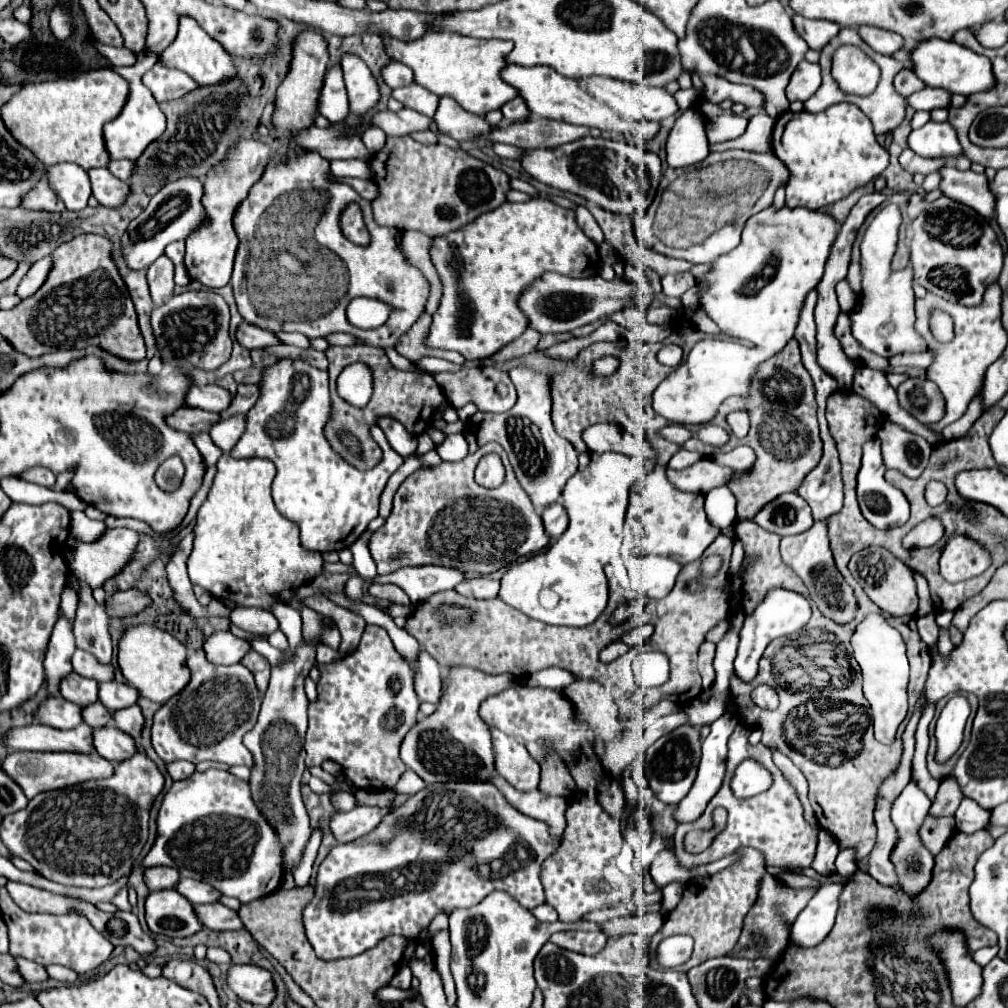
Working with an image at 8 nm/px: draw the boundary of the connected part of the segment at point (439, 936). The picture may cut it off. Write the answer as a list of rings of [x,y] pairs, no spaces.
[[[440,931],[432,939],[432,955],[434,955],[434,967],[438,969],[442,981],[444,981],[444,991],[448,997],[448,1005],[454,1007],[456,993],[454,993],[454,979],[450,973],[450,938],[449,931]]]

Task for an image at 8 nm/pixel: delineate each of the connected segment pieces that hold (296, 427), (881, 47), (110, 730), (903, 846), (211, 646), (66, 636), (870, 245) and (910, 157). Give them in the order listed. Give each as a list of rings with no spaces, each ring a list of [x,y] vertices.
[[[284,357],[274,365],[262,369],[262,379],[258,383],[260,397],[256,405],[246,413],[246,429],[240,441],[230,451],[232,457],[266,457],[276,465],[276,476],[272,482],[272,498],[282,517],[296,523],[300,529],[300,543],[310,551],[340,551],[350,547],[366,529],[366,525],[378,515],[378,497],[390,479],[390,475],[402,465],[402,457],[390,449],[380,427],[372,425],[370,435],[382,449],[382,459],[376,467],[360,471],[354,465],[346,465],[342,457],[330,447],[324,435],[324,427],[332,415],[332,401],[328,391],[328,371],[308,365],[300,359]]]
[[[862,25],[862,27],[858,27],[858,35],[862,37],[862,41],[872,51],[882,53],[882,55],[892,55],[894,51],[904,47],[904,39],[898,37],[898,33],[892,33],[892,31],[886,31],[886,29]]]
[[[110,725],[94,729],[92,745],[100,757],[104,757],[112,763],[122,761],[136,753],[136,741],[132,737],[126,737],[126,733],[118,731]]]
[[[910,779],[910,783],[906,785],[906,789],[900,793],[900,797],[894,801],[892,805],[892,823],[896,827],[896,843],[892,847],[892,865],[896,869],[896,875],[898,875],[898,889],[904,891],[908,897],[916,897],[918,893],[922,893],[928,883],[932,881],[932,869],[934,869],[934,855],[922,845],[920,841],[920,835],[918,835],[918,829],[930,809],[932,801],[926,797],[926,793],[918,787],[918,783],[914,779]]]
[[[216,631],[204,639],[202,645],[206,659],[214,665],[234,665],[250,651],[248,641],[232,635],[230,631]]]
[[[60,613],[50,643],[48,643],[48,651],[46,651],[46,659],[44,659],[44,669],[46,669],[46,681],[48,681],[48,691],[50,695],[58,693],[58,681],[72,671],[70,665],[70,657],[76,651],[74,645],[74,633],[72,633],[72,625],[70,621],[64,617],[64,613]]]
[[[894,203],[886,205],[868,225],[862,237],[861,265],[862,267],[862,295],[858,297],[858,305],[852,309],[852,335],[860,341],[862,347],[868,351],[892,359],[902,353],[922,353],[926,351],[926,343],[914,331],[916,314],[914,310],[914,279],[912,269],[906,267],[902,271],[890,268],[892,255],[896,251],[898,241],[898,227],[902,223],[902,215]]]
[[[904,149],[902,155],[900,155],[900,165],[902,165],[902,169],[906,169],[908,173],[928,175],[928,173],[936,171],[938,167],[942,167],[944,163],[946,163],[946,161],[932,161],[932,159],[920,157],[920,155],[916,155],[912,149]]]

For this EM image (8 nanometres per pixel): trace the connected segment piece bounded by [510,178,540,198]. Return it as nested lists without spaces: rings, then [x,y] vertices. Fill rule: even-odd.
[[[511,178],[510,186],[512,189],[519,190],[525,193],[528,193],[531,197],[539,197],[540,191],[529,184],[527,181],[524,181],[519,178]]]

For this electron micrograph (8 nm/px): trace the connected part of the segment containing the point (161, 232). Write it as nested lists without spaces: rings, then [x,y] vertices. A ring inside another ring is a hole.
[[[186,177],[182,181],[174,181],[174,183],[166,185],[166,189],[160,189],[152,197],[146,211],[142,211],[140,217],[136,217],[128,225],[126,233],[120,239],[120,249],[122,249],[122,257],[124,257],[126,265],[132,271],[148,269],[156,261],[156,257],[164,253],[168,243],[178,241],[178,239],[186,239],[186,235],[190,235],[190,231],[194,231],[194,227],[198,227],[204,221],[204,209],[202,209],[200,197],[202,197],[202,183],[194,181],[192,177]],[[172,199],[180,199],[182,211],[178,211],[176,215],[170,213]]]

